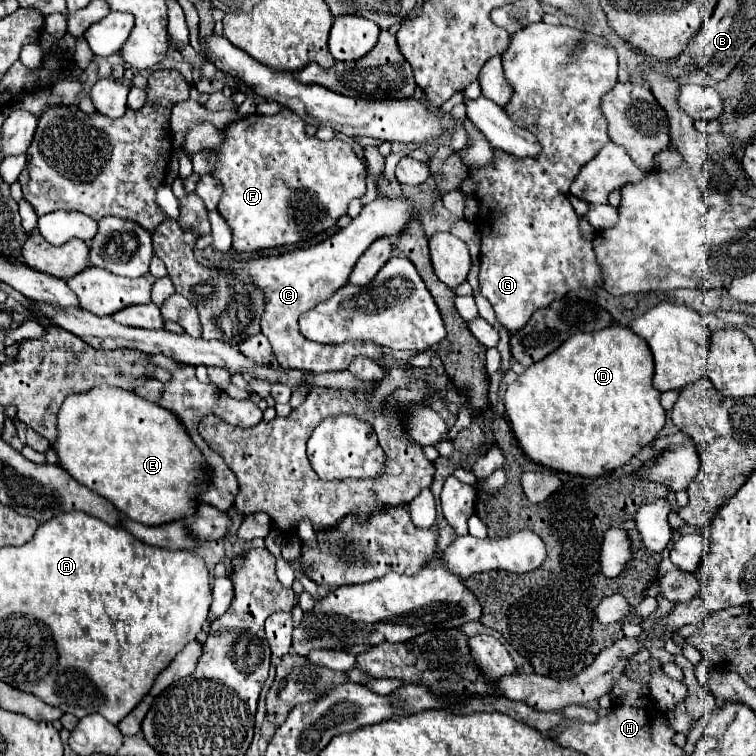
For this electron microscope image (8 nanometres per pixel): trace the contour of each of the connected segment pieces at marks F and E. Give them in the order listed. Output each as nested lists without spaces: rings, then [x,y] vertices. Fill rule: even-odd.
[[[284,108],[274,116],[252,114],[240,118],[222,130],[222,142],[212,150],[216,166],[210,174],[220,180],[224,188],[218,212],[232,230],[232,248],[236,254],[252,254],[266,248],[280,248],[310,240],[316,234],[336,226],[338,218],[346,214],[352,198],[364,196],[366,164],[356,156],[352,146],[340,138],[322,142],[316,136],[308,136],[304,126],[306,124],[298,114]]]
[[[98,386],[90,392],[70,394],[58,412],[58,436],[52,442],[52,450],[58,454],[60,466],[80,484],[88,486],[102,498],[110,500],[116,510],[130,520],[146,526],[158,526],[172,520],[180,520],[194,512],[196,494],[206,484],[206,474],[202,468],[200,450],[194,446],[186,430],[180,426],[178,418],[162,406],[142,400],[134,392]]]

